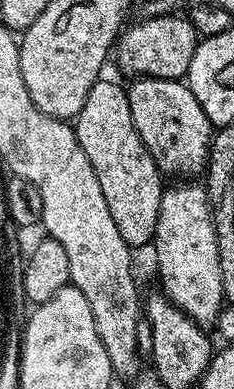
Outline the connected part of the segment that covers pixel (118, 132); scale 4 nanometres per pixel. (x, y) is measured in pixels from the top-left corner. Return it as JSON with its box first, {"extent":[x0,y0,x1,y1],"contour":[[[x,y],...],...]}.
{"extent":[72,79,164,250],"contour":[[[98,79],[92,90],[88,90],[88,98],[84,98],[84,106],[72,127],[80,142],[80,150],[88,154],[88,162],[92,162],[96,178],[100,178],[100,191],[120,230],[120,238],[124,238],[131,249],[138,250],[153,241],[156,222],[160,218],[164,177],[154,155],[148,146],[144,146],[136,122],[132,122],[126,88],[106,79]]]}

